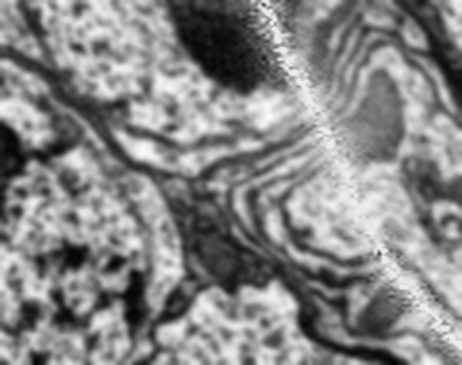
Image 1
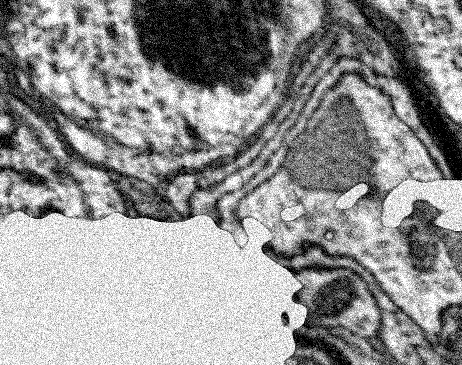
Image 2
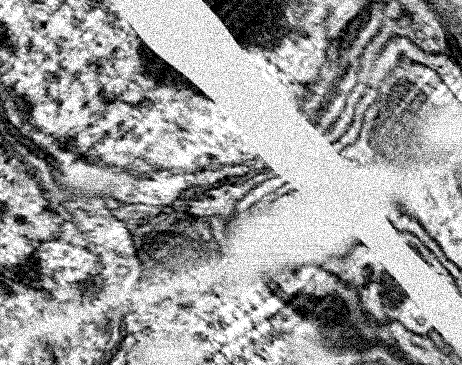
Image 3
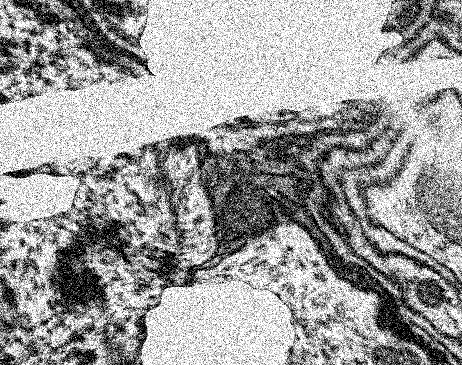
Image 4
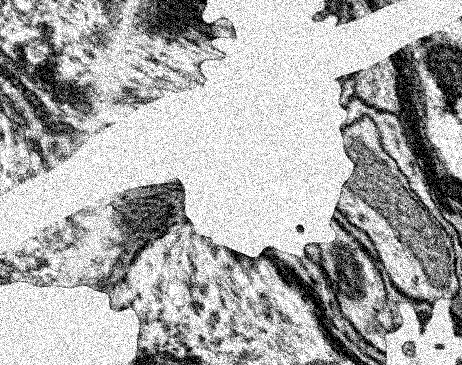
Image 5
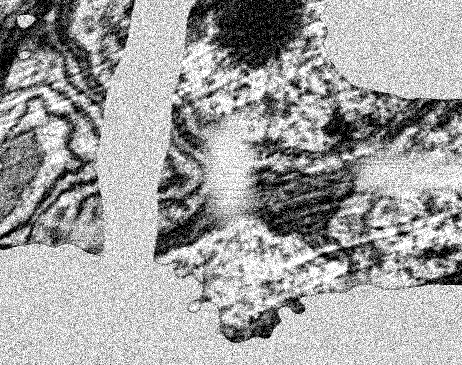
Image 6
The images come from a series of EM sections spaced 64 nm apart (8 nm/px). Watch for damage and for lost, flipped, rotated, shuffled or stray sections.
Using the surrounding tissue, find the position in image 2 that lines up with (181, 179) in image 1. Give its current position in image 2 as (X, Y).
(140, 181)

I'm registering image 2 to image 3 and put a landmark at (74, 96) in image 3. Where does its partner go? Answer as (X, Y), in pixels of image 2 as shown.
(73, 63)

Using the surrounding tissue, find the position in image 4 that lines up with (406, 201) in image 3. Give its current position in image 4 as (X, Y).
(426, 260)

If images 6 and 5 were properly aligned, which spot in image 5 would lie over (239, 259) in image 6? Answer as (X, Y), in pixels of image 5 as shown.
(199, 252)

